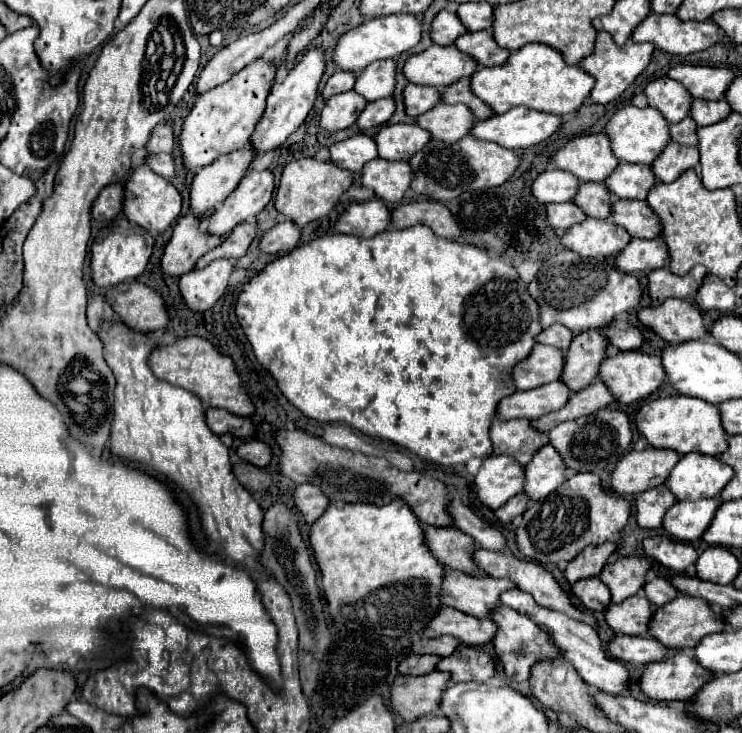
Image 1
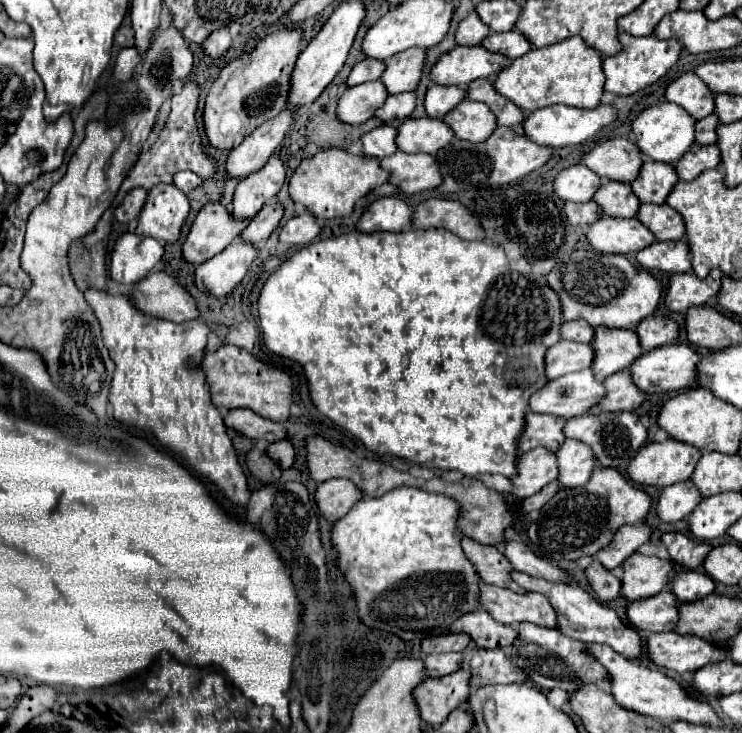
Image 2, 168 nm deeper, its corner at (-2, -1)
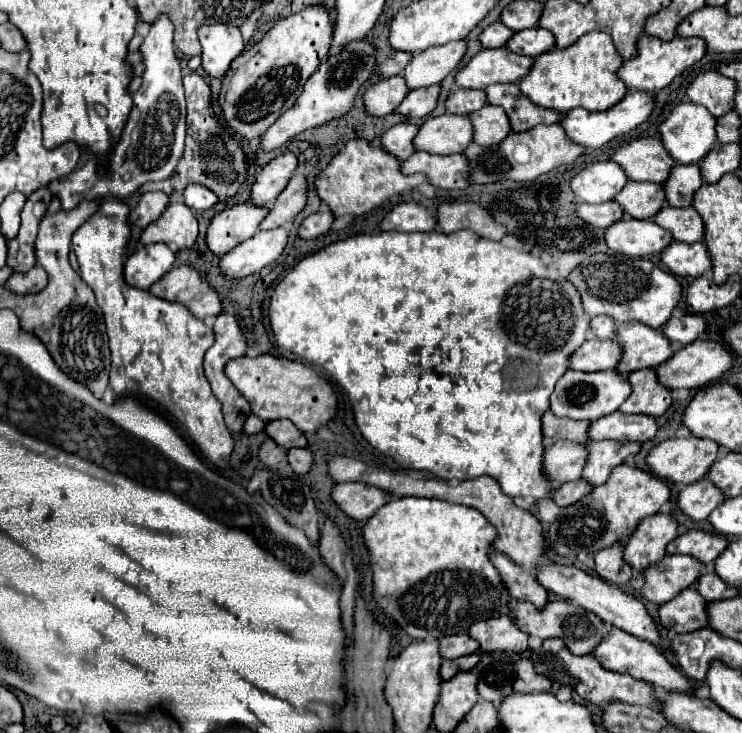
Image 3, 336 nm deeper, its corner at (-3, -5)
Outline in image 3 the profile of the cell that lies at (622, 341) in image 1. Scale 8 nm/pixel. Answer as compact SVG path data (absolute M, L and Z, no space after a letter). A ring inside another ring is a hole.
M682 315L682 317L672 317L666 323L664 335L678 343L678 345L688 345L692 341L696 341L708 327L708 321L704 315Z

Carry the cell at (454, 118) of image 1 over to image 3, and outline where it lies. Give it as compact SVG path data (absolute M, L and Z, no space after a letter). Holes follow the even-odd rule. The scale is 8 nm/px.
M486 105L482 107L482 111L474 111L470 119L474 123L474 143L482 147L502 143L506 135L512 131L506 111L496 105Z

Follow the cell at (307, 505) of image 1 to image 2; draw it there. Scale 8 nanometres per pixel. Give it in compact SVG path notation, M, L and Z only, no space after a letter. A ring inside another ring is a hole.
M329 479L321 483L315 491L315 503L319 507L319 513L329 523L341 519L359 499L361 491L357 491L357 487L345 479Z

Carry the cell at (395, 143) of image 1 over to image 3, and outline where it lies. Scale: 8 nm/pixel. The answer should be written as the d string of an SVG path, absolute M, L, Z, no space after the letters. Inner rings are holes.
M446 113L440 117L428 117L414 137L414 145L418 151L452 155L462 153L472 143L472 135L474 127L470 117Z

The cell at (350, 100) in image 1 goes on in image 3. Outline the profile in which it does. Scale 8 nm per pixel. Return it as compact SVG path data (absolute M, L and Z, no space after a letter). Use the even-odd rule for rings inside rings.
M396 75L396 77L384 79L384 81L376 83L376 85L370 85L368 91L364 93L366 111L370 115L376 115L376 117L388 115L404 101L408 91L410 89L406 85L404 75Z

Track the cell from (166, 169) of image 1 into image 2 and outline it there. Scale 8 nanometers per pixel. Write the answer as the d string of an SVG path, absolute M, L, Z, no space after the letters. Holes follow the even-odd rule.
M177 171L173 175L173 185L179 187L183 193L189 193L191 189L195 189L203 179L199 175L195 175L193 171Z

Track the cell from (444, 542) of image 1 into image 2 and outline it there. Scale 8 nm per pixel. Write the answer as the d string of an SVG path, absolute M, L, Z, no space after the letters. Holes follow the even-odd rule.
M469 537L461 539L461 547L465 557L471 561L475 573L489 585L497 585L497 587L507 587L513 591L523 591L517 583L513 583L509 571L513 567L509 567L509 561L501 555L499 547L493 545L481 545Z

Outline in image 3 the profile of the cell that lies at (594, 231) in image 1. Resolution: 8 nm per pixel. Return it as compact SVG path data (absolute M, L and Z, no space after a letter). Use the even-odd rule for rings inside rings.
M624 219L608 227L606 243L630 257L650 257L662 253L672 243L672 233L654 221Z

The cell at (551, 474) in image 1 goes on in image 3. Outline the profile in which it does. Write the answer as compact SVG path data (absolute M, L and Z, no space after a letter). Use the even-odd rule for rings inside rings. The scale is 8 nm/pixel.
M590 441L590 459L582 479L590 479L594 485L608 481L614 467L622 465L628 455L636 455L642 443L620 443L620 441Z

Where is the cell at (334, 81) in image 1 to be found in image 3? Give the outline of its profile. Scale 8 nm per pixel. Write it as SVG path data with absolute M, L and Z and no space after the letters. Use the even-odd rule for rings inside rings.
M396 51L394 55L390 55L388 59L384 59L380 63L380 75L382 77L394 77L394 75L400 75L404 71L404 67L410 63L412 59L412 53L406 53L406 51Z

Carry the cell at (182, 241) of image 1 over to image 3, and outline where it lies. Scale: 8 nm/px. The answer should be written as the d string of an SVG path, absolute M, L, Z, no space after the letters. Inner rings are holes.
M252 203L234 205L214 215L206 233L206 243L210 251L214 251L216 255L232 251L236 245L250 239L258 231L266 215L268 215L266 207L258 207Z

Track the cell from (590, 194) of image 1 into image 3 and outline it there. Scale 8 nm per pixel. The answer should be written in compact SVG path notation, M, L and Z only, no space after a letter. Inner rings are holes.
M630 181L626 185L626 191L618 193L616 199L626 215L638 217L638 219L652 219L666 203L666 193L664 187L658 183L638 183Z

